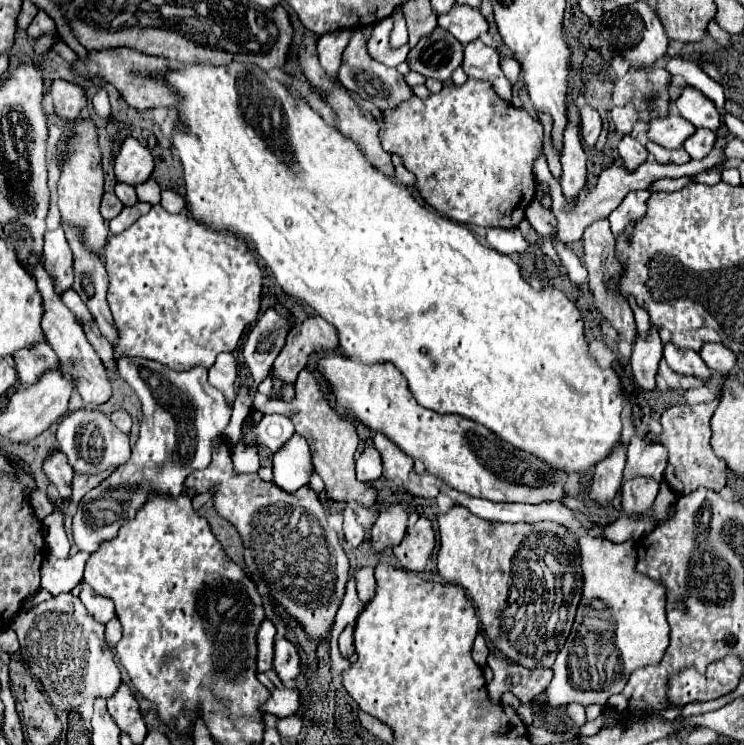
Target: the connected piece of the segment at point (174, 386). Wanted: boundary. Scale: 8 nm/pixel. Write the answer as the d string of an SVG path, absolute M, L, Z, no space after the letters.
M122 357L118 361L118 373L136 391L144 417L130 459L78 503L72 525L74 543L80 551L88 553L94 553L100 543L114 539L118 529L134 519L138 507L142 507L150 495L178 497L184 491L184 481L190 471L208 467L214 439L218 439L230 423L226 397L208 383L208 371L204 367L174 371L164 369L162 363L156 361Z

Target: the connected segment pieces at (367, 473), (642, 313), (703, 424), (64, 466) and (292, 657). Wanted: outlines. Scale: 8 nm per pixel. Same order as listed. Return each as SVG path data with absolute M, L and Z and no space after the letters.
M374 447L364 449L364 453L356 461L356 477L362 483L372 483L382 477L382 459Z
M630 297L630 307L632 307L632 313L634 313L634 317L636 317L636 327L638 327L638 333L644 337L644 335L648 333L648 329L650 329L650 321L648 321L646 309L642 309L634 297Z
M718 399L700 405L674 405L668 411L664 411L660 419L664 433L658 437L658 441L668 449L668 467L664 479L676 495L688 495L698 487L720 491L726 485L728 467L722 459L714 455L710 447L710 435L712 435L710 417L716 407L718 407Z
M54 451L46 463L44 463L44 471L48 475L48 479L52 481L52 485L58 489L60 499L64 503L70 501L70 487L72 487L72 477L74 477L74 469L68 465L66 455L62 455L60 451Z
M276 639L274 643L274 663L272 663L276 675L284 685L292 685L294 677L300 673L300 657L296 647L288 639Z

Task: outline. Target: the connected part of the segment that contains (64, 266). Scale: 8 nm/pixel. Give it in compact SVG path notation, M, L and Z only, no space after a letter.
M62 227L44 235L44 269L54 281L56 295L62 295L62 291L68 291L72 287L72 251L68 247Z

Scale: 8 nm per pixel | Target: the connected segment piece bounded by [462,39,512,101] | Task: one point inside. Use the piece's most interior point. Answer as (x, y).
(480, 61)

